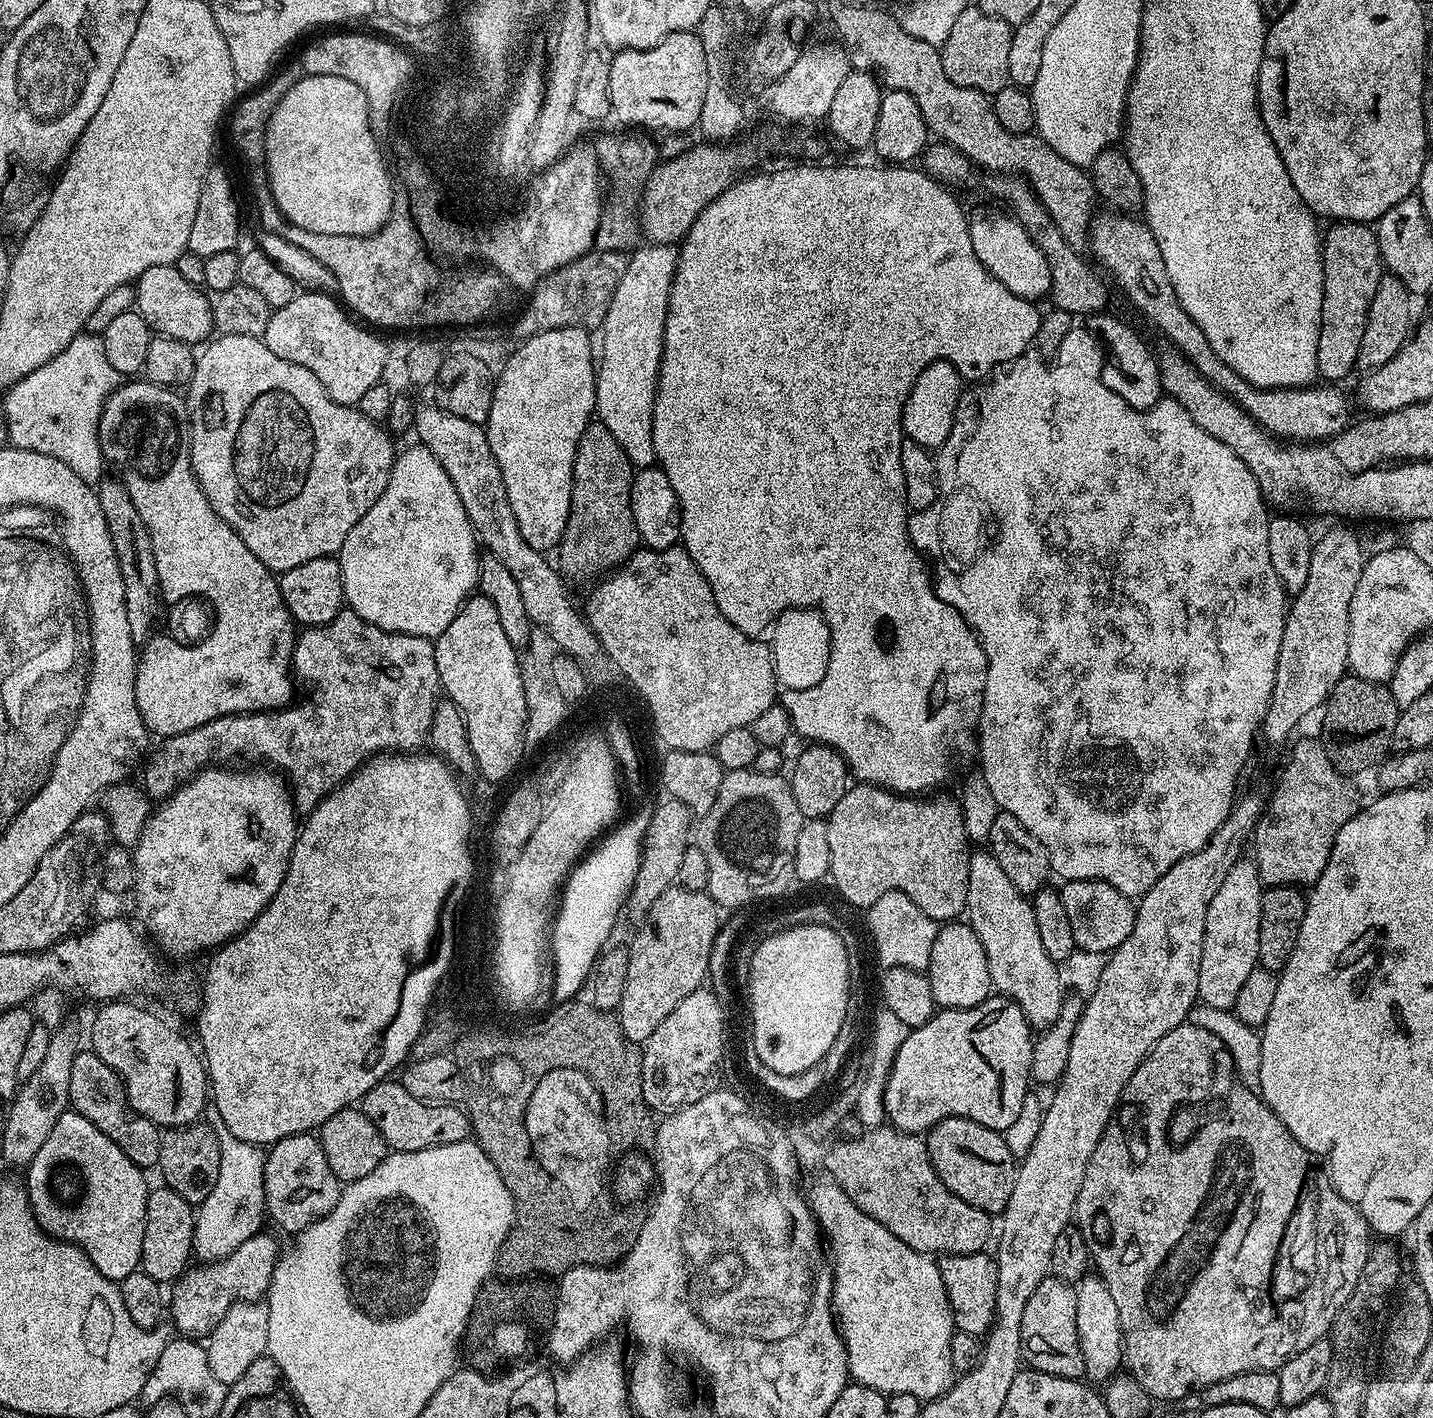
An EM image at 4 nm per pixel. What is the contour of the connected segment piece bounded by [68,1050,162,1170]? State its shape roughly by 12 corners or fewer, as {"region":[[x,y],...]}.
{"region":[[91,1050],[70,1066],[71,1111],[141,1170],[161,1129],[133,1112],[120,1075]]}

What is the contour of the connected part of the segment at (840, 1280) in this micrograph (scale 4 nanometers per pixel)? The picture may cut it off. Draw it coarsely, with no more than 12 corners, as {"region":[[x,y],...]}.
{"region":[[830,1178],[806,1199],[849,1377],[954,1383],[939,1263]]}

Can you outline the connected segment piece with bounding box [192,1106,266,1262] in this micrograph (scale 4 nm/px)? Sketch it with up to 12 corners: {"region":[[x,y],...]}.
{"region":[[216,1107],[218,1182],[195,1209],[194,1256],[223,1262],[266,1224],[259,1144]]}

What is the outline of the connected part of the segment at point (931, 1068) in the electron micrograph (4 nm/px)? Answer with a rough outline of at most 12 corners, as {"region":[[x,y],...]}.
{"region":[[992,994],[911,1029],[884,1084],[898,1132],[1003,1134],[1034,1032]]}

